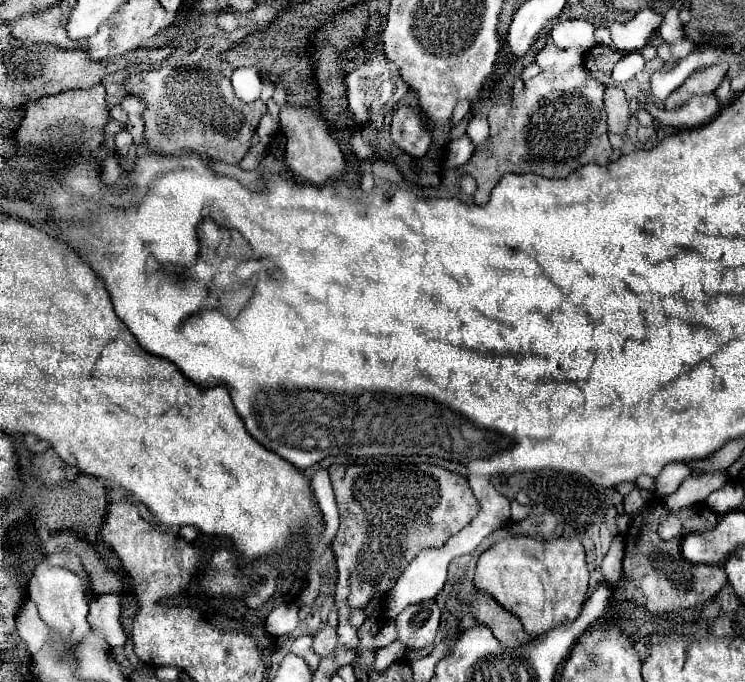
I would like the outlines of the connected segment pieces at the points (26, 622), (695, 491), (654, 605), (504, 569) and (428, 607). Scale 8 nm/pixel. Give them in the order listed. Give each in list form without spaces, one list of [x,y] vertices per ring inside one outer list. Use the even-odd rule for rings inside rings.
[[[25,601],[25,605],[17,613],[17,631],[19,631],[21,639],[27,643],[31,653],[39,651],[43,647],[43,643],[49,639],[49,629],[43,623],[43,619],[39,617],[33,601]]]
[[[723,471],[705,473],[701,477],[687,477],[675,493],[661,497],[661,503],[667,509],[685,509],[689,505],[703,503],[709,493],[721,489],[725,483],[727,483],[727,475]]]
[[[653,503],[651,507],[643,509],[637,517],[633,517],[625,533],[625,561],[623,561],[623,573],[627,573],[625,577],[629,581],[621,581],[619,587],[615,589],[615,599],[633,601],[639,607],[645,607],[647,611],[657,615],[703,605],[705,601],[713,599],[727,583],[725,569],[721,565],[695,565],[685,557],[679,559],[681,539],[661,541],[655,535],[661,515],[665,515],[665,509],[661,507],[661,503]],[[635,523],[639,529],[637,545],[635,545]]]
[[[515,535],[501,539],[479,557],[473,581],[479,591],[491,595],[501,607],[517,615],[529,635],[537,637],[579,617],[587,599],[589,569],[585,549],[573,537],[541,541]]]
[[[435,599],[409,605],[401,615],[397,615],[397,639],[405,643],[407,649],[421,649],[431,645],[439,627],[439,605]]]

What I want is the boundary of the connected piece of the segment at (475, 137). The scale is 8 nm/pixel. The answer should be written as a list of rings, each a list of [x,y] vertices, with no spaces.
[[[475,115],[475,117],[469,121],[465,135],[467,135],[471,141],[475,141],[473,145],[477,145],[477,147],[483,145],[483,143],[489,139],[489,123],[487,123],[487,119]]]

